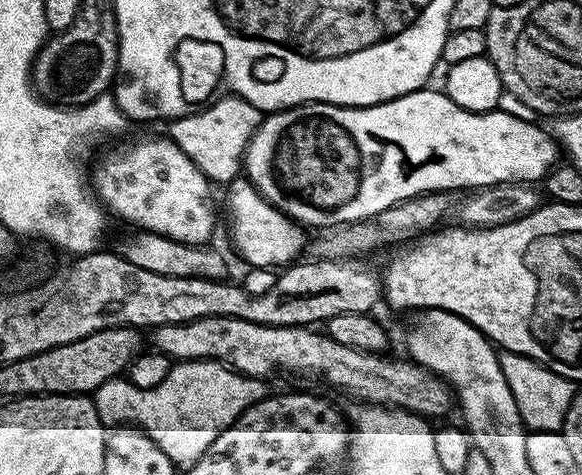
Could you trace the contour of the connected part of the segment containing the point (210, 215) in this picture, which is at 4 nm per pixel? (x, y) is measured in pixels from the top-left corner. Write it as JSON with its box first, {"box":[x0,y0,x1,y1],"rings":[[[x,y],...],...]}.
{"box":[90,137,216,247],"rings":[[[171,137],[136,138],[133,142],[121,141],[117,150],[108,150],[96,166],[91,167],[90,181],[94,193],[100,199],[103,209],[117,214],[124,222],[129,222],[132,228],[148,231],[184,242],[186,245],[203,247],[212,238],[216,230],[216,206],[212,203],[212,190],[206,175],[196,167],[182,148],[172,142]]]}

